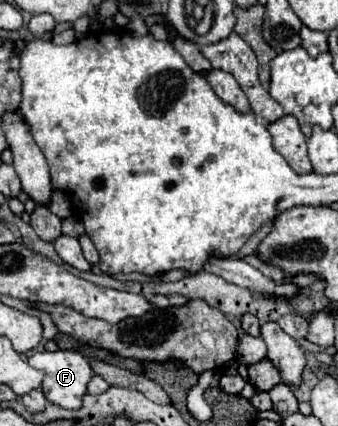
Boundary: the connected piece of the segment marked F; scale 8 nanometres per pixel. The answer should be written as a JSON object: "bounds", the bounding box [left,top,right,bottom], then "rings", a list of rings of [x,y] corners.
{"bounds":[29,352,93,410],"rings":[[[41,352],[33,354],[29,364],[45,374],[43,392],[49,402],[69,410],[81,408],[93,370],[79,352]]]}

